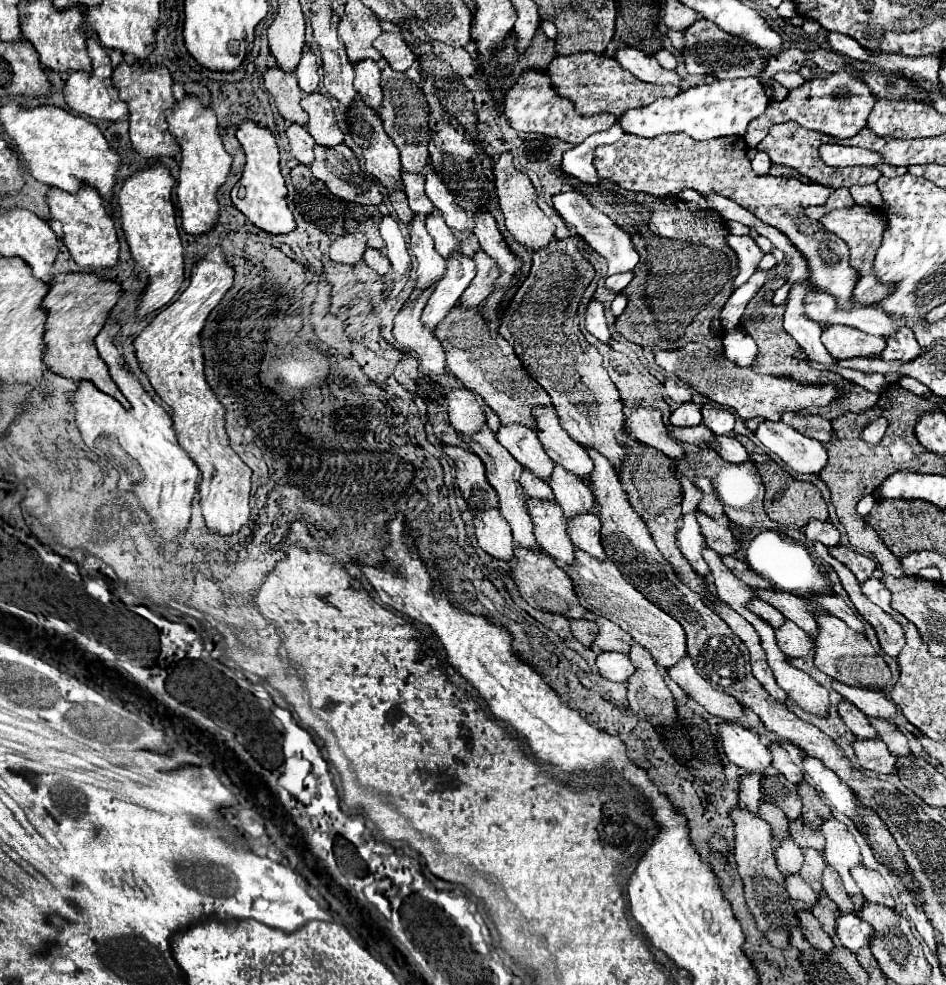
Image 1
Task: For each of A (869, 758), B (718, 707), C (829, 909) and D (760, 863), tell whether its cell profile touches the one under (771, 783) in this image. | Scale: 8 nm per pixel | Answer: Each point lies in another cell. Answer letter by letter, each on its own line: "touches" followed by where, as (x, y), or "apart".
A: apart
B: apart
C: apart
D: apart

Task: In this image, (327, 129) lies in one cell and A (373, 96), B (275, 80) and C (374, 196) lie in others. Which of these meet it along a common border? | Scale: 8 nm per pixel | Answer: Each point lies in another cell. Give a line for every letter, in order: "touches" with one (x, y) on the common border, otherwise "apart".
A: apart
B: touches (304, 110)
C: touches (329, 146)

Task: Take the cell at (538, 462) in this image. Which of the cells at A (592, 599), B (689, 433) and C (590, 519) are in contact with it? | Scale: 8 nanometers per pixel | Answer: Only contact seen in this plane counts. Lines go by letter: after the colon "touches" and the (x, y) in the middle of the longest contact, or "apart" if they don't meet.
A: apart
B: apart
C: apart

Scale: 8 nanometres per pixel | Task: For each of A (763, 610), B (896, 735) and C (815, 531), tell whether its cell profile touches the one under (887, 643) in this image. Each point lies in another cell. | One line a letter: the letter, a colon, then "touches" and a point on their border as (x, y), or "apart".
A: apart
B: apart
C: touches (822, 543)

